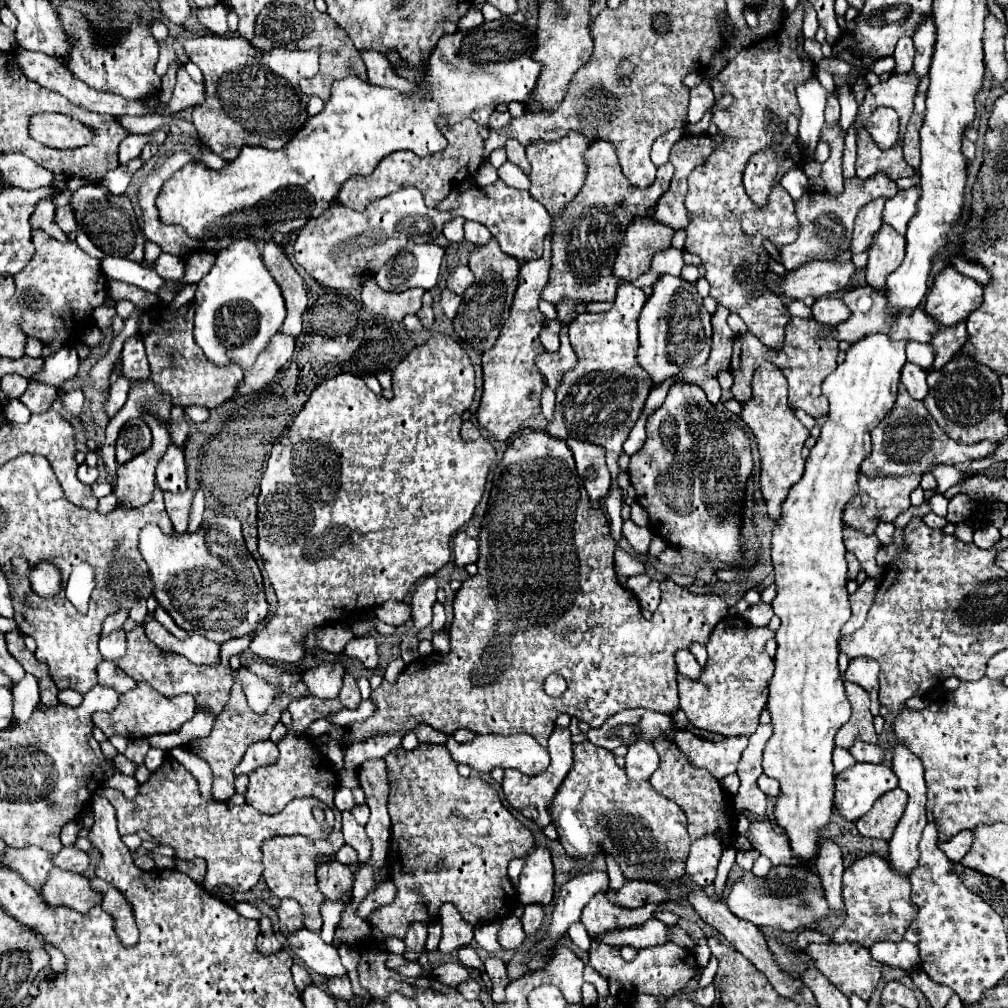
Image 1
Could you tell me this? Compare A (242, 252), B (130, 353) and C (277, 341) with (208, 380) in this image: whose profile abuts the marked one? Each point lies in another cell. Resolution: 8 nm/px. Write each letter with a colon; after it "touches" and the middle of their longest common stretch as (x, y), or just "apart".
A: touches (203, 350)
B: touches (145, 354)
C: touches (239, 383)

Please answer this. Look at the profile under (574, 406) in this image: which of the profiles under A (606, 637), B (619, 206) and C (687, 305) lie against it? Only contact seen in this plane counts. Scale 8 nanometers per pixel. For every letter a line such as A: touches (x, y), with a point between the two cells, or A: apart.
A: touches (611, 534)
B: touches (616, 292)
C: touches (638, 344)

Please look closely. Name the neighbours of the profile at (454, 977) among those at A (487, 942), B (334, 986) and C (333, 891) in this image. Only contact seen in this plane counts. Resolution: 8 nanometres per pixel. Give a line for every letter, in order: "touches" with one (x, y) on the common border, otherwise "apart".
A: apart
B: apart
C: apart

